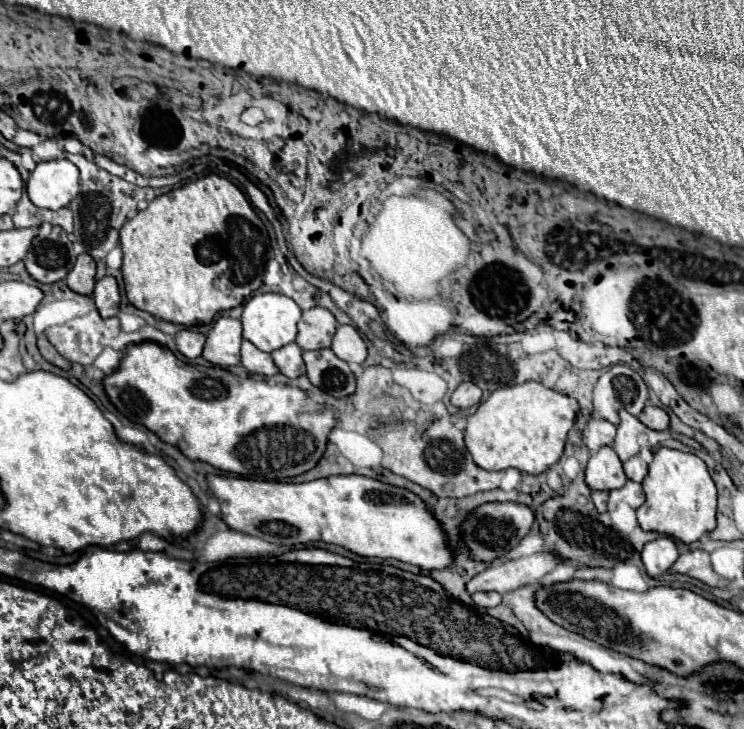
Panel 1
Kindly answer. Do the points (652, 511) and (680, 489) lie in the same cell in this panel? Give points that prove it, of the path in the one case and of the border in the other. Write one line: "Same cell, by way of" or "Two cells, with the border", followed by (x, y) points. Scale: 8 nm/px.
Same cell, by way of (677, 506)

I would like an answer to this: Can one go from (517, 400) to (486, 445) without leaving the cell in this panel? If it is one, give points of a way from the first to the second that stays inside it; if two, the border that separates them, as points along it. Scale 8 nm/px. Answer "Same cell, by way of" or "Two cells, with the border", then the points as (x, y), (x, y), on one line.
Same cell, by way of (488, 436)

